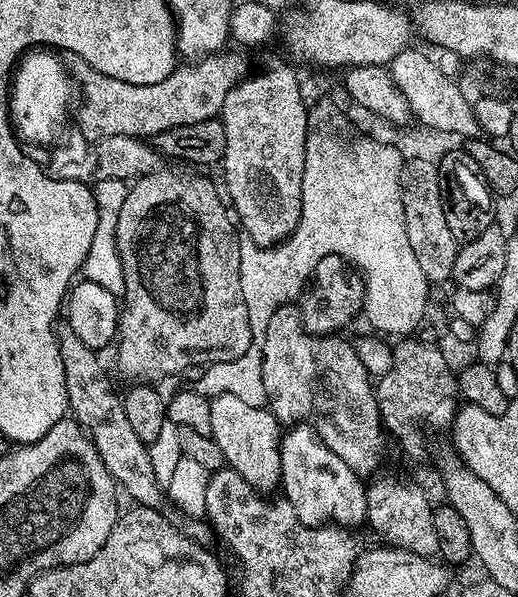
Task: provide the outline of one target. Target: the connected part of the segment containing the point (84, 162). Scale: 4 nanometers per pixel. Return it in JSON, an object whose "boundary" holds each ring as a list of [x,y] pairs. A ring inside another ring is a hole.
{"boundary":[[[75,135],[67,141],[67,146],[56,144],[51,162],[46,162],[45,172],[58,181],[81,181],[84,183],[121,179],[131,183],[140,177],[156,172],[161,165],[161,156],[142,137],[129,135],[109,135],[105,139],[86,141],[81,135]]]}

